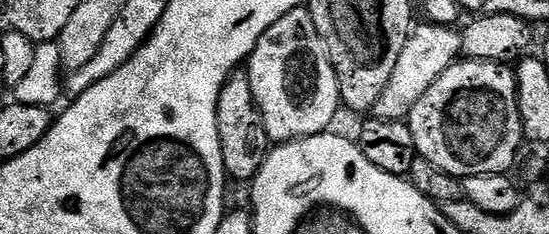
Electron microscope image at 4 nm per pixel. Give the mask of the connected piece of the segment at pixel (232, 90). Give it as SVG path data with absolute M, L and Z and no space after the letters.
M238 69L229 76L219 93L217 106L217 124L219 125L219 145L223 149L223 165L230 180L248 184L257 176L259 169L267 161L271 150L271 140L267 125L263 125L261 110L257 108L257 98L251 89L249 72Z

